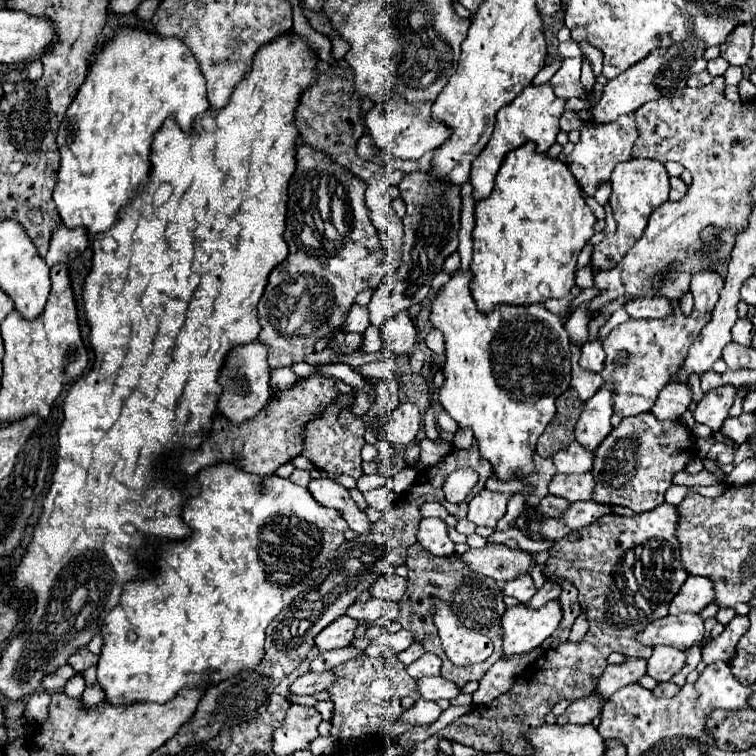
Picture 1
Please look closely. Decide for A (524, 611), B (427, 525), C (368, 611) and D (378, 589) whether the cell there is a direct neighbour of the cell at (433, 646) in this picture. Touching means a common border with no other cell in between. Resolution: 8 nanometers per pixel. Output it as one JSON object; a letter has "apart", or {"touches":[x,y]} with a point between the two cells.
{"A":{"touches":[502,631]},"B":{"touches":[428,550]},"C":{"touches":[399,610]},"D":{"touches":[405,591]}}

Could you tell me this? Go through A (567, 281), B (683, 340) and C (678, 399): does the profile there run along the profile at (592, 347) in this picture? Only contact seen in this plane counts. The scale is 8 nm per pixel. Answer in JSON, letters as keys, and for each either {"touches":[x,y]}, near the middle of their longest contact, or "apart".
{"A":"apart","B":{"touches":[605,355]},"C":"apart"}

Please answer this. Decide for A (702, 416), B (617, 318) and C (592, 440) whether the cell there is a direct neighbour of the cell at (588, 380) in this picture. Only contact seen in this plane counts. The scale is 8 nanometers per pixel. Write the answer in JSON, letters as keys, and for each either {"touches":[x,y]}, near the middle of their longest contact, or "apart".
{"A":"apart","B":"apart","C":{"touches":[595,393]}}

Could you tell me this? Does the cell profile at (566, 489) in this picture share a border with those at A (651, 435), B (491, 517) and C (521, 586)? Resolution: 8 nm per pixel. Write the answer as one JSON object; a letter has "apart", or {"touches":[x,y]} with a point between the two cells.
{"A":{"touches":[594,483]},"B":"apart","C":"apart"}

